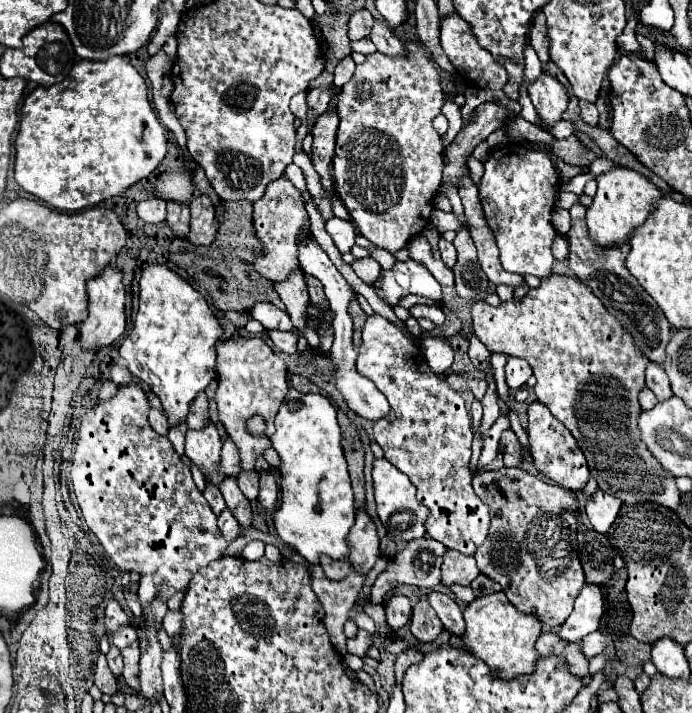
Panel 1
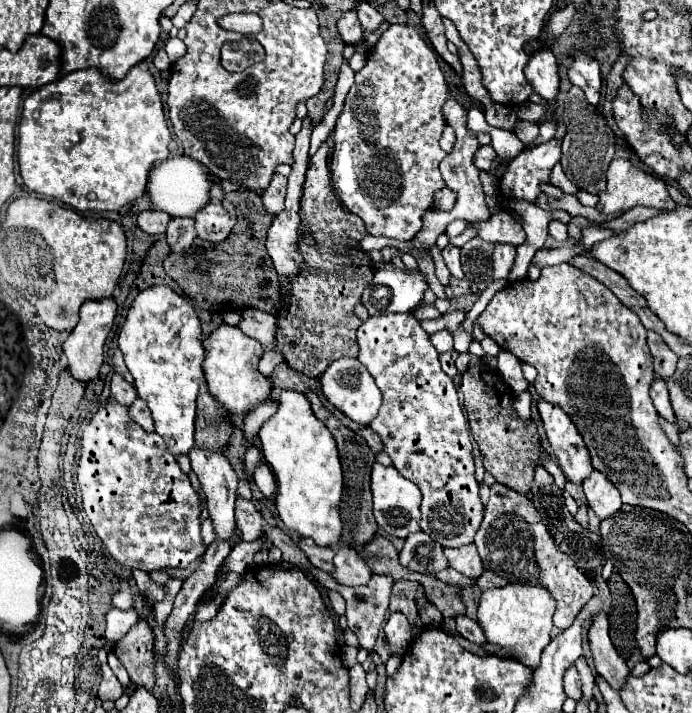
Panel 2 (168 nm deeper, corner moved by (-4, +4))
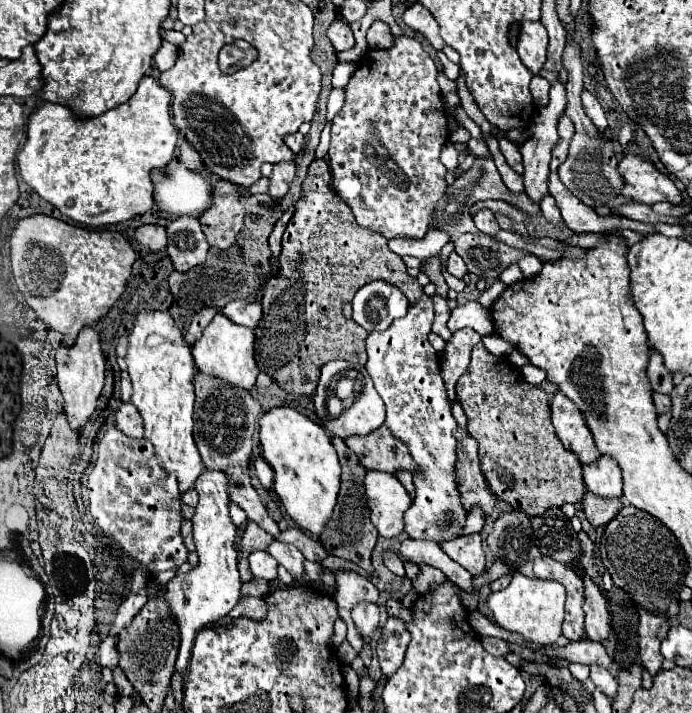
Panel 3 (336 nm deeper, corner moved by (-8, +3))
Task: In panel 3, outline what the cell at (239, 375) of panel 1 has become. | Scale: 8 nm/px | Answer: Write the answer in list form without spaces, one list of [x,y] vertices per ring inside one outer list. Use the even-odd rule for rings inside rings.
[[[216,313],[210,325],[202,331],[200,339],[194,341],[192,357],[194,357],[196,367],[208,375],[228,379],[228,383],[236,383],[248,391],[256,383],[258,367],[254,361],[254,331],[248,327],[236,325],[224,313]]]

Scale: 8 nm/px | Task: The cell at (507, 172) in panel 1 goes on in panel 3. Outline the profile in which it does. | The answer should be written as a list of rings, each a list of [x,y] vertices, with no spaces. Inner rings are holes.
[[[564,111],[564,115],[560,115],[558,133],[560,133],[562,139],[572,139],[572,135],[574,135],[574,123],[572,123],[572,119],[566,115],[566,111]]]

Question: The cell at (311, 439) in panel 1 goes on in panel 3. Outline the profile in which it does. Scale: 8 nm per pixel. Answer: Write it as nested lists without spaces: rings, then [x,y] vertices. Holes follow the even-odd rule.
[[[272,407],[260,421],[262,457],[274,471],[274,491],[300,529],[320,535],[330,519],[340,489],[340,463],[326,431],[292,407]]]

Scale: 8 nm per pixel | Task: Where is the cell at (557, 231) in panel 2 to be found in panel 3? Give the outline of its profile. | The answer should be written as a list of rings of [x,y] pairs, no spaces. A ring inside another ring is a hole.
[[[544,195],[544,197],[542,197],[540,209],[542,209],[544,217],[546,217],[550,223],[560,223],[560,221],[562,221],[562,215],[560,215],[560,211],[558,211],[552,195]]]

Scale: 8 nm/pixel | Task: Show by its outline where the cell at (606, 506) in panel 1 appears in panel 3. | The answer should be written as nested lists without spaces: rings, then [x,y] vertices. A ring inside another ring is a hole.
[[[600,455],[594,463],[584,465],[584,483],[588,491],[602,497],[620,497],[622,495],[622,475],[616,459],[610,455]]]

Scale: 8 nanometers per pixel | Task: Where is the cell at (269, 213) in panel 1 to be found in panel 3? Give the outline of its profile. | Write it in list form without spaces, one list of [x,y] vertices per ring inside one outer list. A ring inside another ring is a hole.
[[[284,161],[284,163],[276,163],[274,171],[270,175],[270,195],[274,199],[282,199],[288,193],[288,187],[292,183],[296,175],[294,169],[294,161]]]

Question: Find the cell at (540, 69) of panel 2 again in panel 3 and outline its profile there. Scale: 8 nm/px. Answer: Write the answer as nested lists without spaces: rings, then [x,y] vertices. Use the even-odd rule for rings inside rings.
[[[522,21],[516,51],[522,63],[538,75],[546,61],[546,47],[548,47],[548,33],[540,21]]]

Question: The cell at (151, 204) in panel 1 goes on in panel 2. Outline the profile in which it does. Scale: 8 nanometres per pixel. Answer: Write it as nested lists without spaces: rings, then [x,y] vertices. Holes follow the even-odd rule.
[[[144,210],[138,214],[138,226],[146,234],[164,234],[170,216],[162,210]]]

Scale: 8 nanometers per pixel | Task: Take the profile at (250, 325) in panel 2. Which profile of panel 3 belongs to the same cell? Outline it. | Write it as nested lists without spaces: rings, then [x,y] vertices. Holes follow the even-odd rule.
[[[236,299],[236,301],[226,303],[222,313],[226,317],[230,317],[234,323],[256,329],[256,323],[260,321],[260,315],[262,315],[262,307],[260,307],[260,303],[246,303],[242,299]]]

